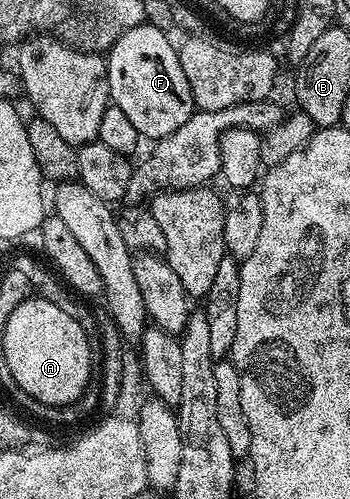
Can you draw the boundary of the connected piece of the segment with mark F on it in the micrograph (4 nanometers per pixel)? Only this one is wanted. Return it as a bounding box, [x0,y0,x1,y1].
[105,23,196,139]

